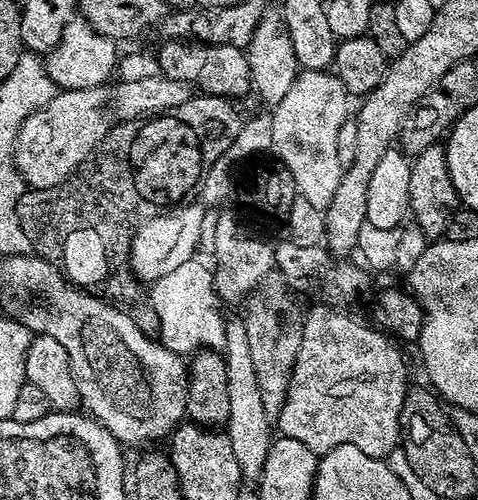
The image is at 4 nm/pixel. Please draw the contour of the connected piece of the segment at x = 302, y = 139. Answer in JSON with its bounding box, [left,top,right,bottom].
[272,70,350,211]

